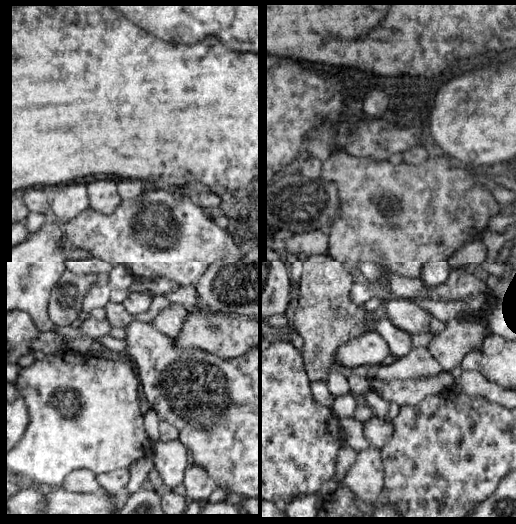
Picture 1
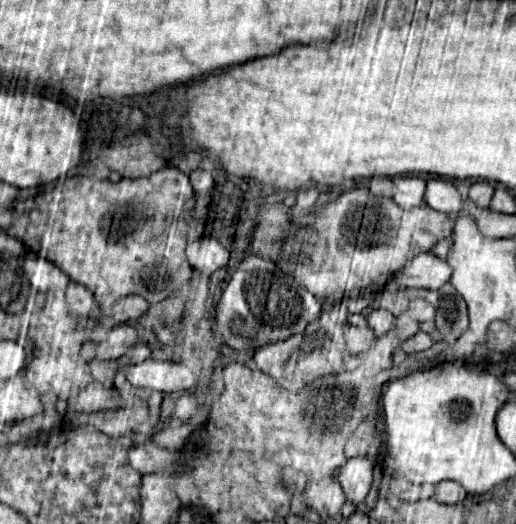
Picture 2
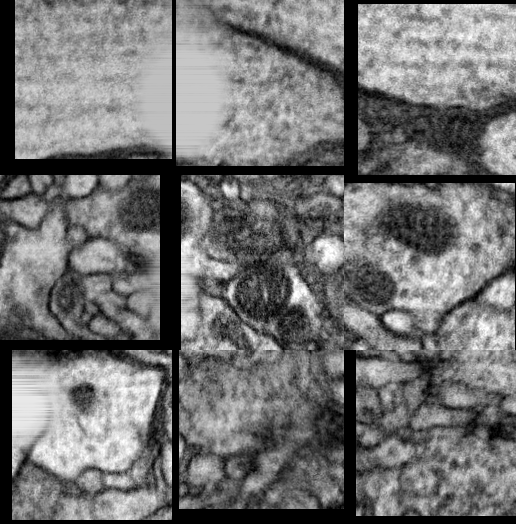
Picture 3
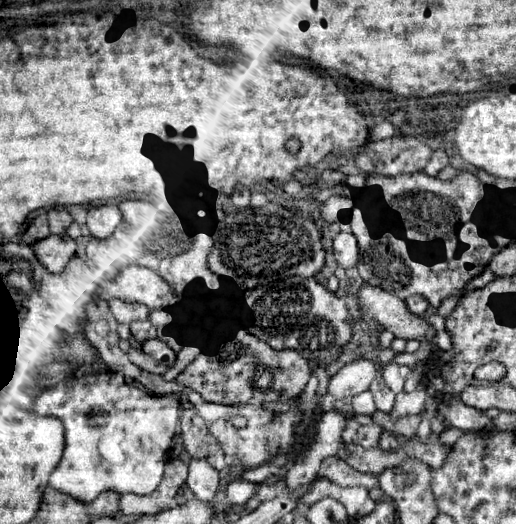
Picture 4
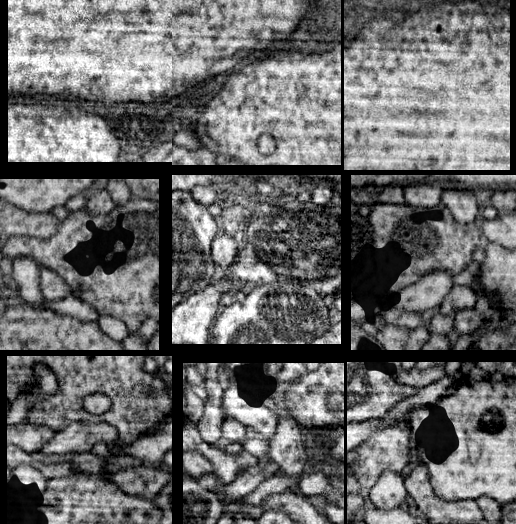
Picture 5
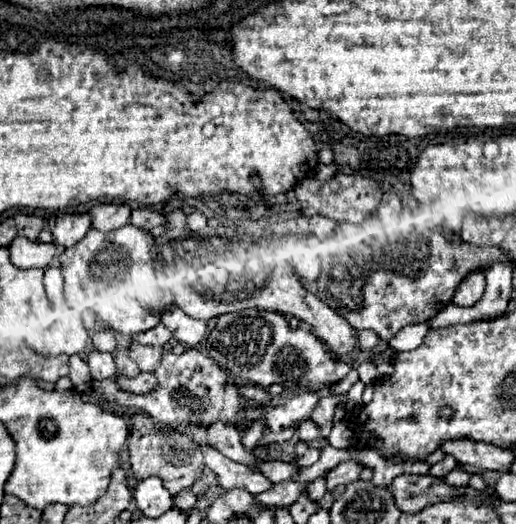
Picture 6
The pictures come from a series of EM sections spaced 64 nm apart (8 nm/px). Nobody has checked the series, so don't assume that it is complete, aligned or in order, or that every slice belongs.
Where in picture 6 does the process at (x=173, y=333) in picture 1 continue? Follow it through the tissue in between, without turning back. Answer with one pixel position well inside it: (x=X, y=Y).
(x=150, y=358)

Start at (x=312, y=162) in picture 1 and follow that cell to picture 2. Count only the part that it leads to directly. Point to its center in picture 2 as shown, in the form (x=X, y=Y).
(x=200, y=179)

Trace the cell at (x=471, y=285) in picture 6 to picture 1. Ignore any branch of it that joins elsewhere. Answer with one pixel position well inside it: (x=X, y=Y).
(x=468, y=261)

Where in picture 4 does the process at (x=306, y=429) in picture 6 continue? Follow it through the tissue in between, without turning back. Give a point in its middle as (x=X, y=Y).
(x=363, y=404)

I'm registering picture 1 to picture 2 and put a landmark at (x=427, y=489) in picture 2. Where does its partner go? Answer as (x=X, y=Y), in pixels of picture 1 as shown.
(x=100, y=475)

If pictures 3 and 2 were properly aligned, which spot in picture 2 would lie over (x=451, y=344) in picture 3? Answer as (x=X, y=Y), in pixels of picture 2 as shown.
(x=87, y=326)

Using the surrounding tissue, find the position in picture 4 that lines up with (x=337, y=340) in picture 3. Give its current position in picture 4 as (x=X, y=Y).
(x=360, y=340)

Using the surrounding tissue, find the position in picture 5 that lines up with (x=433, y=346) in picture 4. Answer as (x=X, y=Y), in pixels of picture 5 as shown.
(x=151, y=373)

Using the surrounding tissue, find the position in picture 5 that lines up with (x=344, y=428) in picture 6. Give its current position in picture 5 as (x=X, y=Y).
(x=205, y=425)

